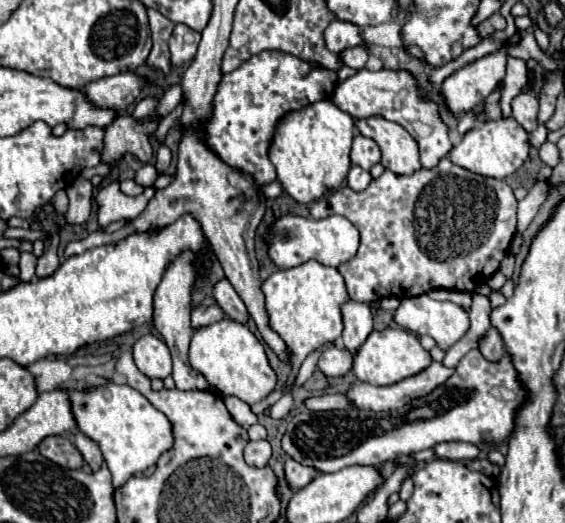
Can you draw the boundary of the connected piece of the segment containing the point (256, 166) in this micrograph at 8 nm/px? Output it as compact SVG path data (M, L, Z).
M262 51L222 77L214 93L212 115L196 129L202 131L206 147L226 165L248 173L258 187L264 187L276 181L276 167L268 151L278 121L310 103L330 99L336 85L336 71L316 67L284 51Z

